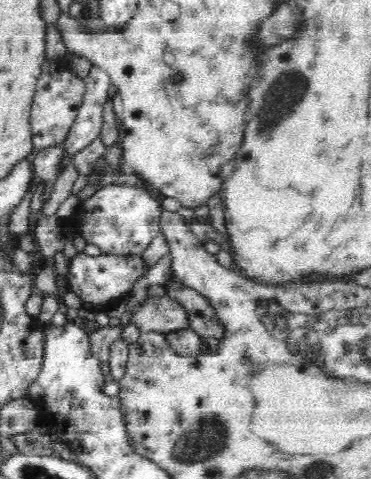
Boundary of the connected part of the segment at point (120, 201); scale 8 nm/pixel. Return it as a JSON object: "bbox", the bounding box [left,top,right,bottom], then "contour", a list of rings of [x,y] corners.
{"bbox":[77,184,161,258],"contour":[[[140,184],[102,186],[92,193],[92,197],[82,199],[77,212],[82,217],[80,235],[84,237],[84,242],[100,248],[102,254],[116,258],[140,257],[161,232],[161,198]]]}

